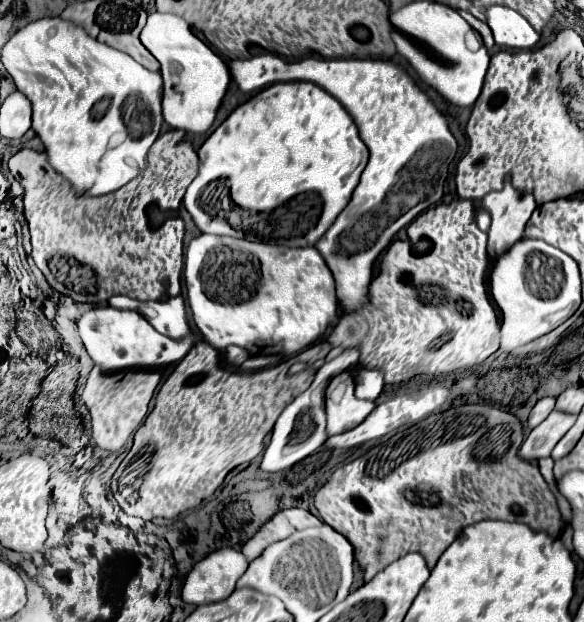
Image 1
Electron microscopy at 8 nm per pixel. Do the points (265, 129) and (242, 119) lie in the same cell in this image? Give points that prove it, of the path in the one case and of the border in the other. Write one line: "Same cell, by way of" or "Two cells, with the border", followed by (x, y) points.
Same cell, by way of (254, 125)

